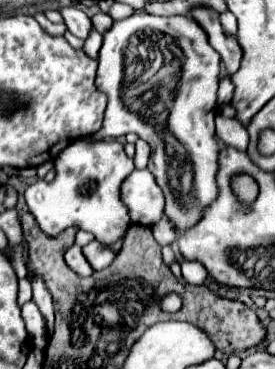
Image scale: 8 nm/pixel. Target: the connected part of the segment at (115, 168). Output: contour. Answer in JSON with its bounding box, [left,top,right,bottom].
[26,141,134,245]

